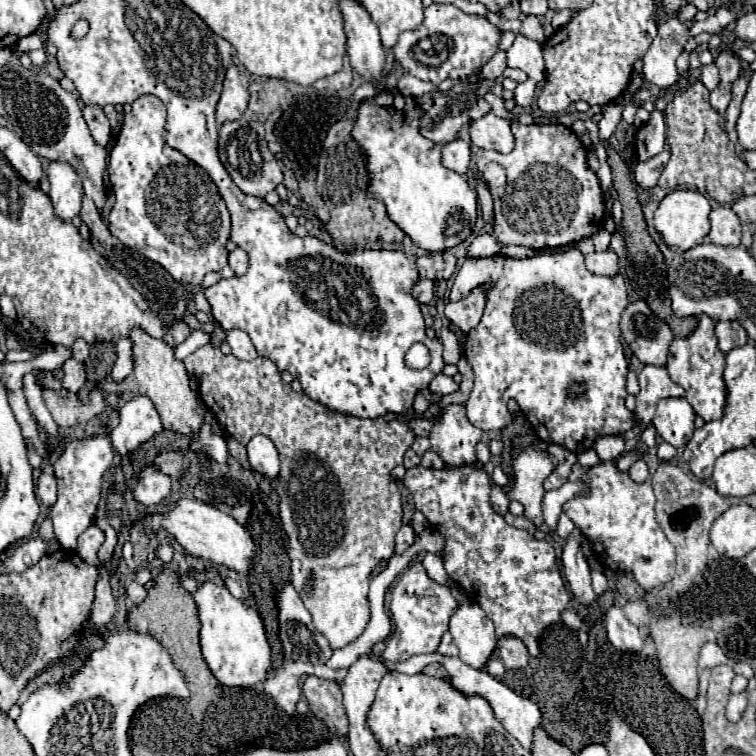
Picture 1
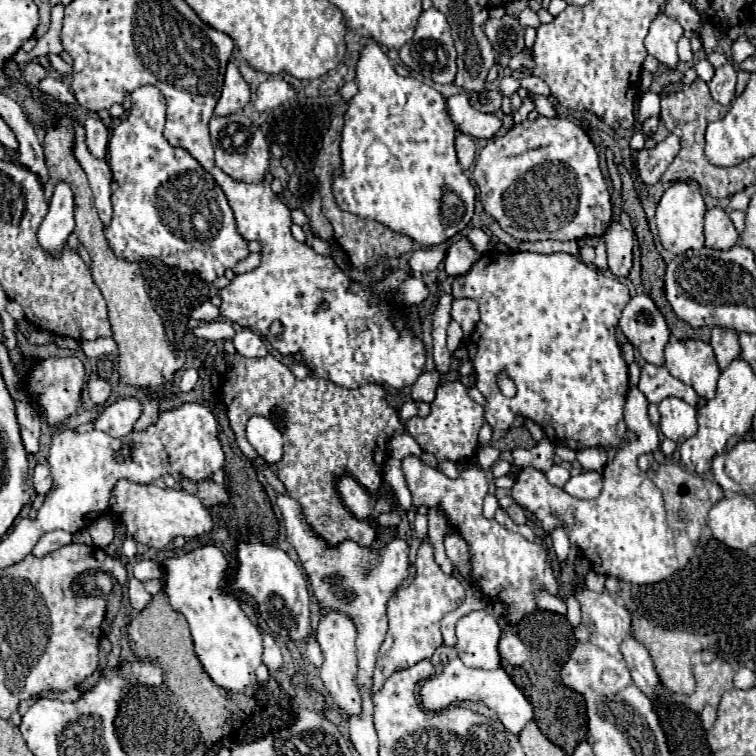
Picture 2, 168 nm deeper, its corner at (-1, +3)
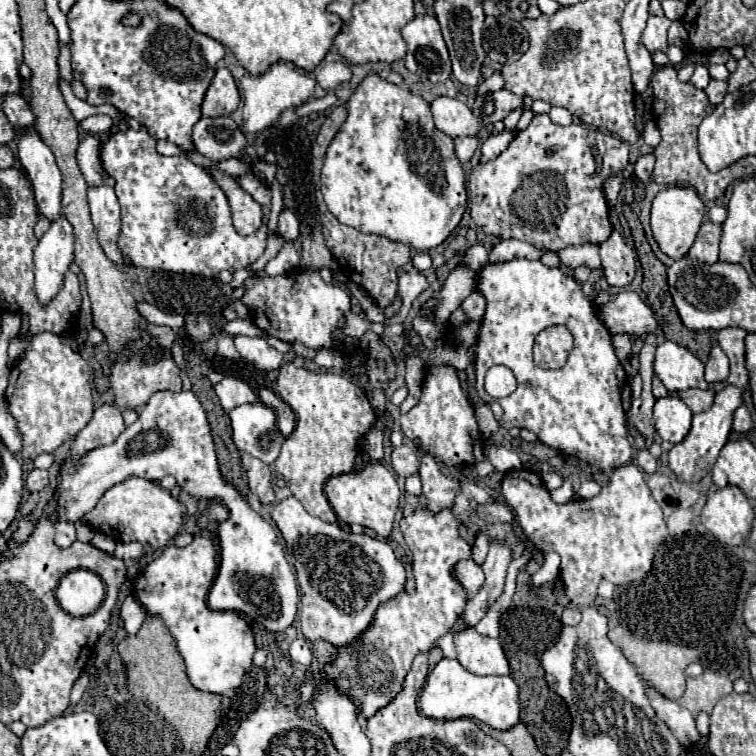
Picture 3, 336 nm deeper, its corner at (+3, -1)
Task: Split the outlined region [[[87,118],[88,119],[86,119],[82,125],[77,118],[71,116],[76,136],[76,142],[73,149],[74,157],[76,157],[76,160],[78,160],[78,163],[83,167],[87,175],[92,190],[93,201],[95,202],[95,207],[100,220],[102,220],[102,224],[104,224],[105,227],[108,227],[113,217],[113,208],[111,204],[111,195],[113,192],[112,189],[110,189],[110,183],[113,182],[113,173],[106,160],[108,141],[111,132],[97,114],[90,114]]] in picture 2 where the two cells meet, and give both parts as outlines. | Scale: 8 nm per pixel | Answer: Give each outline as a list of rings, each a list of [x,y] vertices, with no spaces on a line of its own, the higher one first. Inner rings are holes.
[[[90,114],[87,118],[83,124],[86,148],[92,156],[105,160],[111,132],[97,114]]]
[[[71,116],[76,136],[74,145],[74,157],[78,160],[81,167],[83,167],[89,185],[92,190],[93,201],[97,209],[100,220],[105,227],[108,227],[113,217],[113,208],[111,204],[110,183],[113,182],[113,173],[107,163],[107,160],[100,160],[88,152],[85,144],[85,129],[84,126],[75,118]]]

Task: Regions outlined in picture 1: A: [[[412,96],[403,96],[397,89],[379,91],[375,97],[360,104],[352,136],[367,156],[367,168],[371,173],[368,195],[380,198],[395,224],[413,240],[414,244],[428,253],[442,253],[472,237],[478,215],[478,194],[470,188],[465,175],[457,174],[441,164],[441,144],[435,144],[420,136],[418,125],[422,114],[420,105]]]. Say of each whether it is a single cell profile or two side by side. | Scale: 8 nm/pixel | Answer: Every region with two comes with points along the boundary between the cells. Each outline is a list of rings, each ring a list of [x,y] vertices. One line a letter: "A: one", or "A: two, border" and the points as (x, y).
A: one

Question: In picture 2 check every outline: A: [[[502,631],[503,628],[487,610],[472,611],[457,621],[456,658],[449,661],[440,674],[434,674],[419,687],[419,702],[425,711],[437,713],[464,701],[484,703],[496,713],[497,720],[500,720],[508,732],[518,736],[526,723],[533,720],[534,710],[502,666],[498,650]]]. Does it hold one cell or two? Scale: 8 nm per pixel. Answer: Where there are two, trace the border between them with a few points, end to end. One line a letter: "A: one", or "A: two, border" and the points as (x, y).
A: two, border (456, 656), (470, 667), (494, 669), (501, 666)

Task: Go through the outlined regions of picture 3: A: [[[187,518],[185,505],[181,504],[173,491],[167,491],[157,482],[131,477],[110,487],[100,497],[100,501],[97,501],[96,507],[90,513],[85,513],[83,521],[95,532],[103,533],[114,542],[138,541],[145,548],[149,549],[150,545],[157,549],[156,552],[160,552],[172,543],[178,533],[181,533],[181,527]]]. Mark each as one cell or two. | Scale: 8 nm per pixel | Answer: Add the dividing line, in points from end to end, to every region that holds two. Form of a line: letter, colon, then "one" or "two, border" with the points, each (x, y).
A: one

